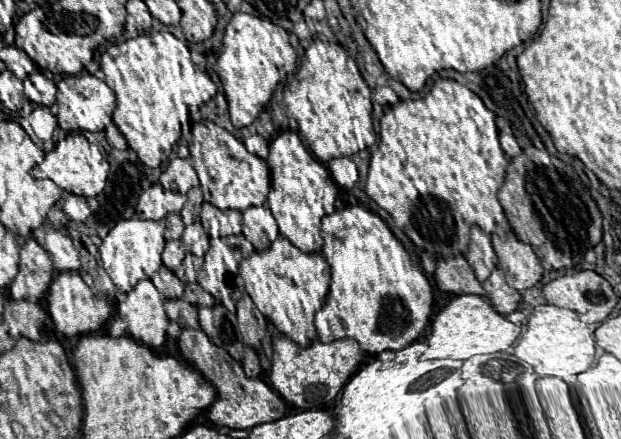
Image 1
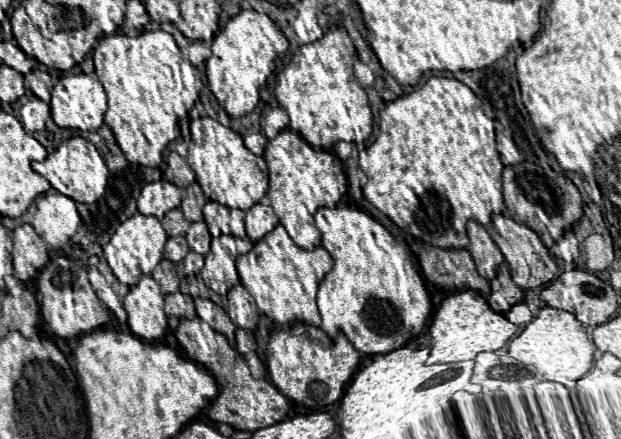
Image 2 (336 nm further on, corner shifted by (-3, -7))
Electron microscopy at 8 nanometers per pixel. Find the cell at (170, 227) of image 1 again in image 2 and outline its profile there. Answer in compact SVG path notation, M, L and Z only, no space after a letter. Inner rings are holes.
M170 210L162 218L162 226L164 226L164 230L166 230L168 236L184 236L188 232L190 222L184 218L182 210Z

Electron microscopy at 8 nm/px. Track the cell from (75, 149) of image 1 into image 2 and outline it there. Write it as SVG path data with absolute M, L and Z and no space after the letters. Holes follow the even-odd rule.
M70 138L64 140L52 154L48 154L42 162L32 162L32 168L42 174L52 188L56 188L60 194L76 200L76 202L84 202L84 204L92 204L96 202L104 190L106 190L106 182L108 182L108 168L100 156L100 152L96 150L96 146L82 138Z

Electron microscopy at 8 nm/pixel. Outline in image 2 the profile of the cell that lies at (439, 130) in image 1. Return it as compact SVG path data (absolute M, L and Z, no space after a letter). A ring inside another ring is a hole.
M432 76L422 88L396 98L396 102L386 102L380 110L380 134L370 148L359 153L359 167L368 176L364 198L404 232L438 248L468 248L466 222L476 220L490 226L492 214L504 212L504 165L496 152L494 120L482 112L476 94L456 78Z

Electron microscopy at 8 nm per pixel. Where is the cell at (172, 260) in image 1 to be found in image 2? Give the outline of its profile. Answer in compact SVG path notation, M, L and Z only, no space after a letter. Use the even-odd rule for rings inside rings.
M174 236L174 238L168 238L166 242L166 248L164 248L164 258L172 260L172 262L180 262L186 254L188 254L188 242L184 236Z

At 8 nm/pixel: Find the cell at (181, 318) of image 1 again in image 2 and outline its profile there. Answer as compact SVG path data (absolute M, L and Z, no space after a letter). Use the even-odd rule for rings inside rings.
M174 292L174 294L166 294L164 300L166 300L164 312L168 316L178 316L178 318L194 318L196 316L194 302L190 296L186 296L182 292Z

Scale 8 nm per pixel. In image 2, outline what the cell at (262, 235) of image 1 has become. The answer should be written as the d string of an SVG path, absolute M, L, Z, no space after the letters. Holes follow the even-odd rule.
M254 204L250 210L246 210L246 232L252 242L258 242L264 238L272 228L276 228L278 218L270 206Z

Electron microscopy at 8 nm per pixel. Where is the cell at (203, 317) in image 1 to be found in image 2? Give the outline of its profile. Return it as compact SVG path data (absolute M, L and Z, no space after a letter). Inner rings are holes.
M194 298L194 304L196 304L198 316L200 316L204 322L212 324L212 322L214 322L214 302L212 302L212 300L206 300L206 298Z

